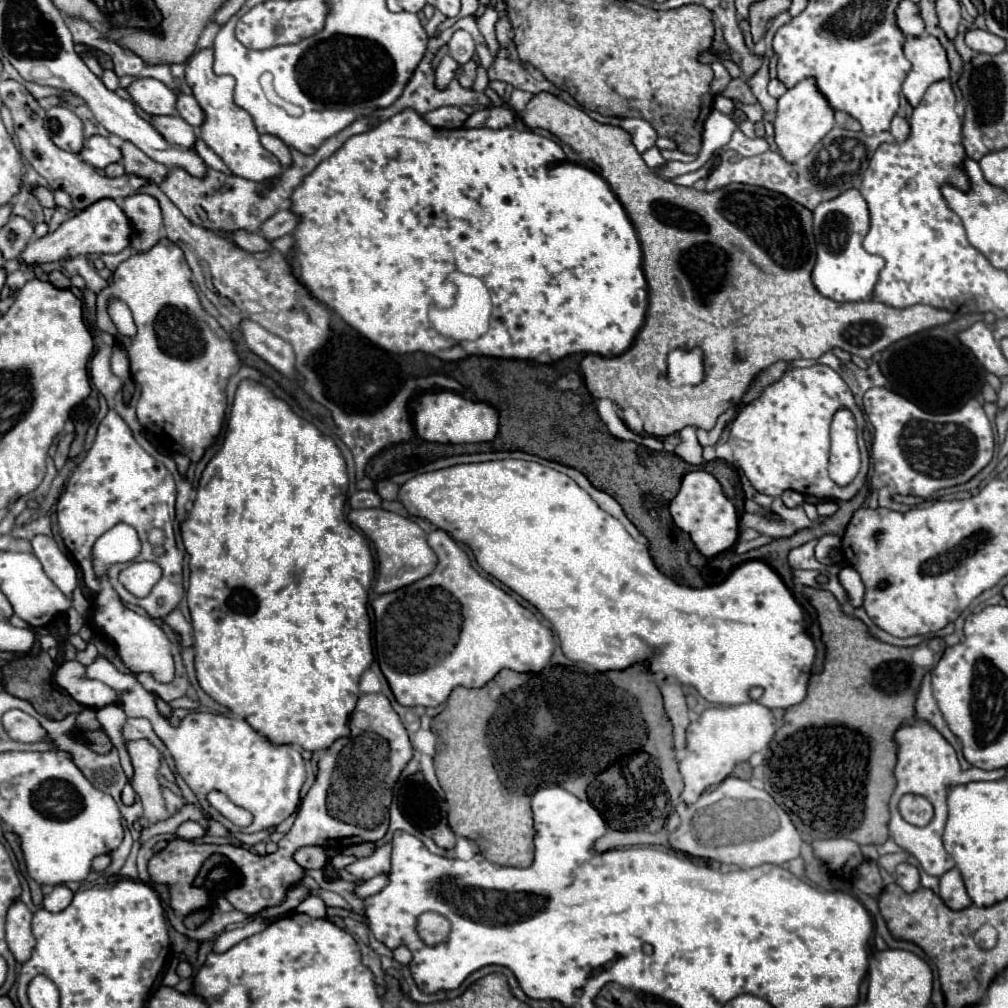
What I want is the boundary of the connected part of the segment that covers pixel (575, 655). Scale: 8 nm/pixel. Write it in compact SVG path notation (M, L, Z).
M495 460L495 462L479 462L479 464L459 464L427 474L417 474L411 480L407 480L401 490L399 490L399 500L405 506L405 510L417 518L425 518L427 522L435 524L437 528L449 532L455 540L467 544L477 560L477 564L491 576L495 576L499 582L503 582L507 588L511 588L515 594L525 598L529 604L533 604L555 628L557 636L561 638L561 650L569 660L579 660L589 666L593 666L599 672L605 670L623 670L639 660L655 660L655 668L651 666L651 672L665 672L667 676L677 678L681 684L697 688L697 692L713 702L713 704L743 704L751 702L749 698L749 688L761 686L765 688L763 698L759 698L759 704L767 708L789 708L799 704L805 698L807 692L807 682L809 682L809 672L811 664L815 658L815 646L813 640L805 634L803 628L803 612L801 606L795 602L793 594L787 590L783 580L779 578L777 572L773 572L765 562L761 560L749 560L739 564L731 576L717 584L717 586L707 586L707 588L687 588L677 584L673 578L665 576L659 572L651 560L651 554L647 550L647 543L644 540L633 540L623 524L603 512L591 496L581 490L569 476L537 464L537 462L525 462L525 460Z

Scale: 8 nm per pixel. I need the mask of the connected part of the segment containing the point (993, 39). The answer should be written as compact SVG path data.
M973 28L965 34L965 44L975 52L985 52L985 54L999 54L1005 50L1003 38L991 34L989 30L979 30L979 28Z

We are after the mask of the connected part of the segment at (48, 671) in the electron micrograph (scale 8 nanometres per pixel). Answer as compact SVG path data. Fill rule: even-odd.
M39 652L39 656L25 656L25 660L13 660L9 666L3 668L3 682L7 692L11 692L17 698L29 700L37 712L41 712L47 718L61 720L69 714L79 714L85 706L75 702L69 694L61 692L55 682L53 682L53 672L55 672L55 662L49 658L47 652Z

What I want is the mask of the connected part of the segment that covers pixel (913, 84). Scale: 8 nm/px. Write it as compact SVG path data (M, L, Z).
M923 34L919 38L905 38L903 54L911 62L911 72L903 82L903 94L911 106L917 106L929 84L949 78L947 52L935 36Z

